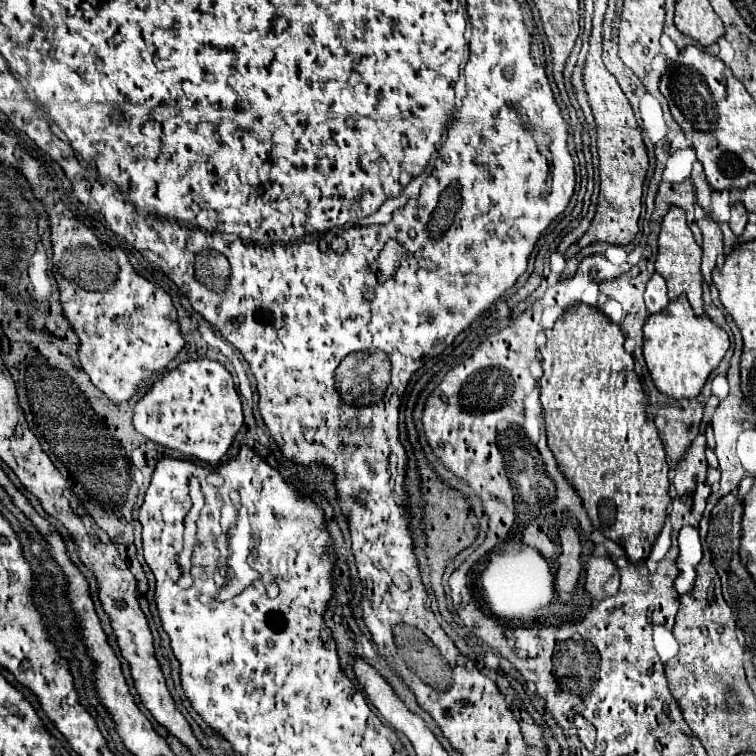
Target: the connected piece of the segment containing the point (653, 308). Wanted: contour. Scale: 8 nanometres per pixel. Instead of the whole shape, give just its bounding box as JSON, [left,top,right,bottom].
[645,273,669,313]

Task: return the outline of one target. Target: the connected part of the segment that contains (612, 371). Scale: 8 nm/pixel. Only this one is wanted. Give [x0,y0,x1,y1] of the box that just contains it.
[539,305,671,563]

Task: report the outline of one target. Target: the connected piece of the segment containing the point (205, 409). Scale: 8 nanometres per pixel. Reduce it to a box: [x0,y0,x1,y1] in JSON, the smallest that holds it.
[133,357,243,467]

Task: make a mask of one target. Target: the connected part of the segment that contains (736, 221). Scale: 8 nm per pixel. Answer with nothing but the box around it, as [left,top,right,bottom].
[729,203,747,237]

